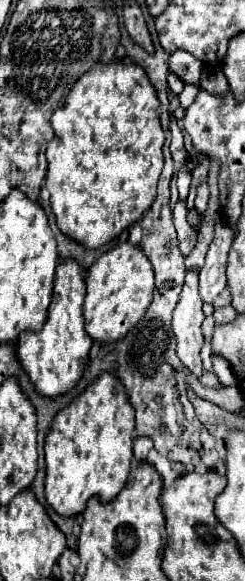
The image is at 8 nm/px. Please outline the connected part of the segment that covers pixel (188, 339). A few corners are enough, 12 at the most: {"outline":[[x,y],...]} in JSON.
{"outline":[[187,271],[173,311],[177,355],[195,377],[203,375],[197,273]]}

